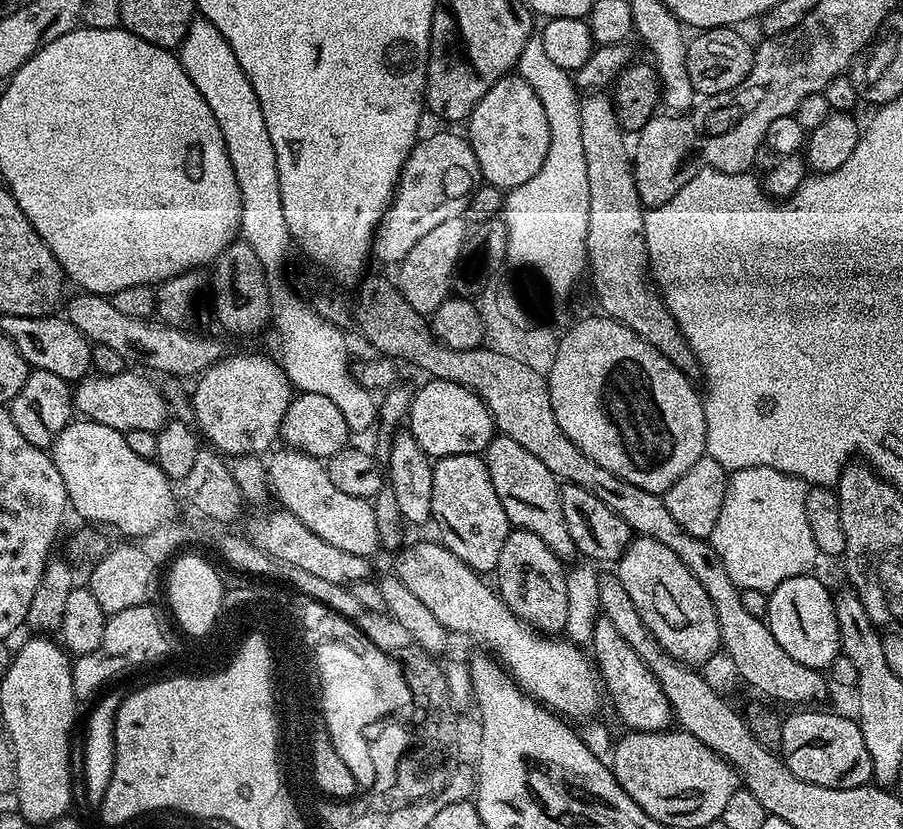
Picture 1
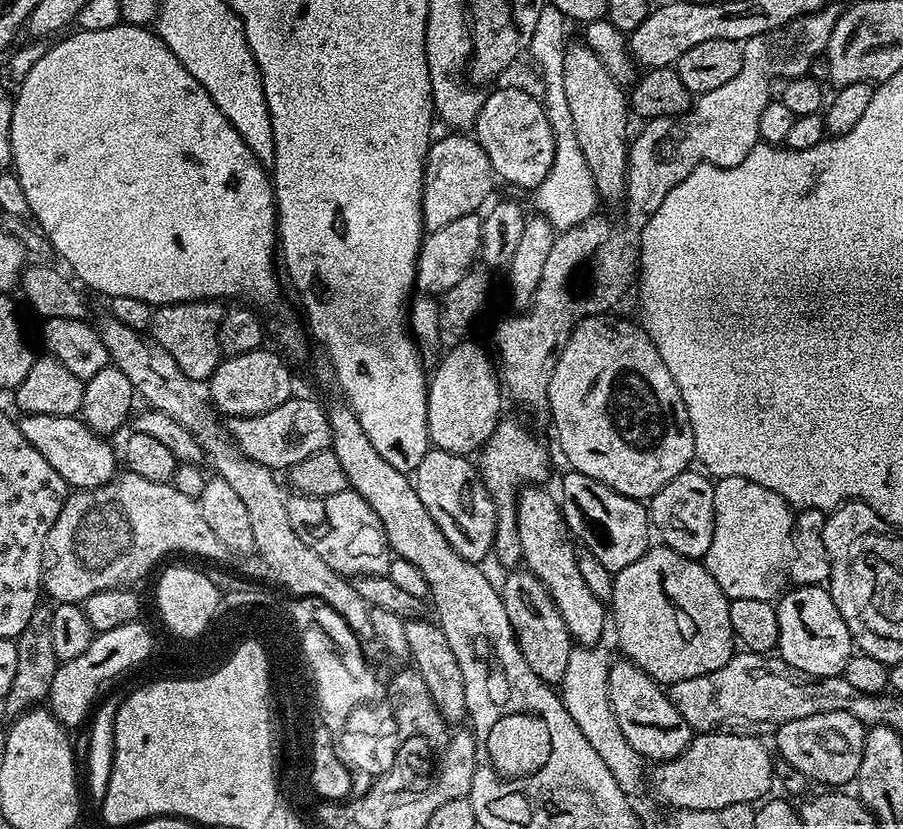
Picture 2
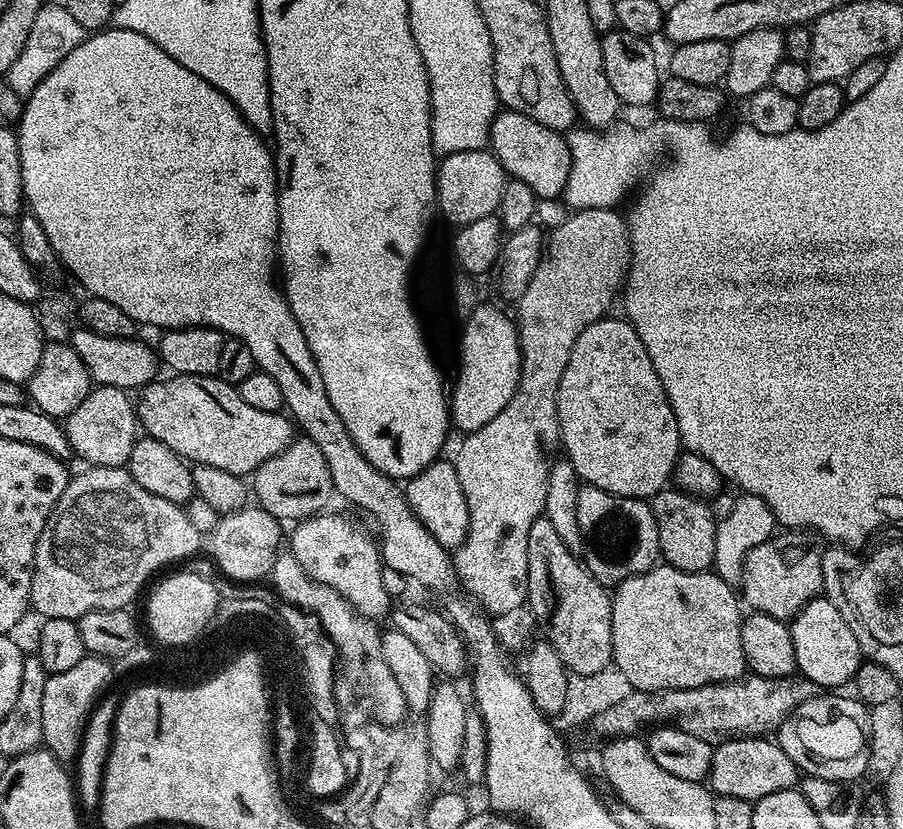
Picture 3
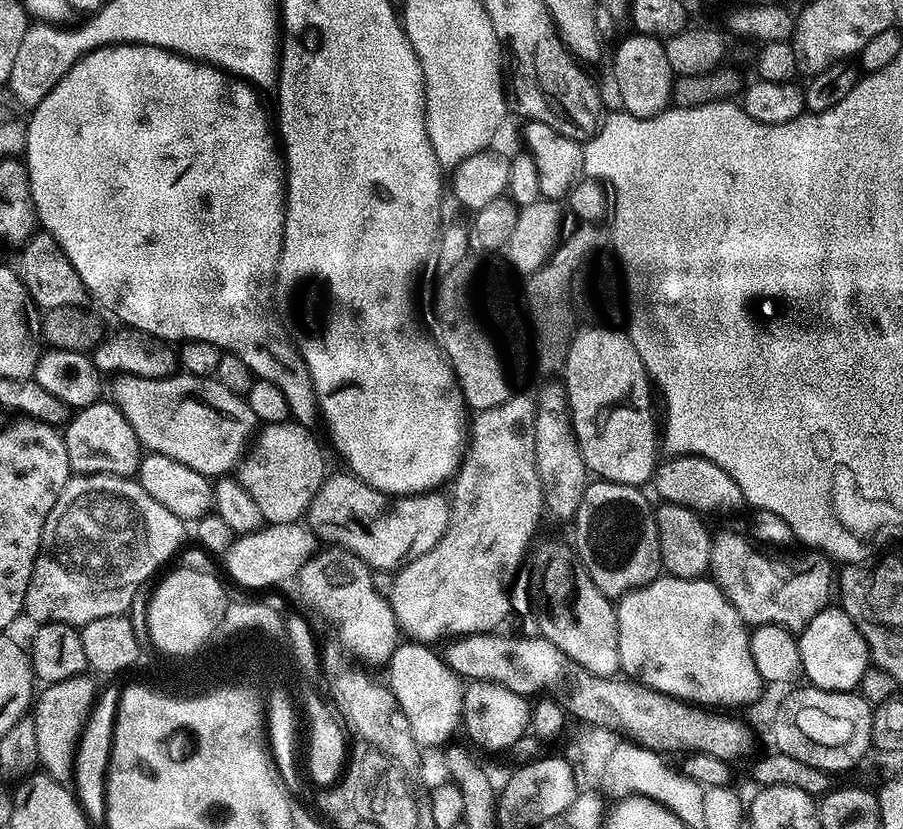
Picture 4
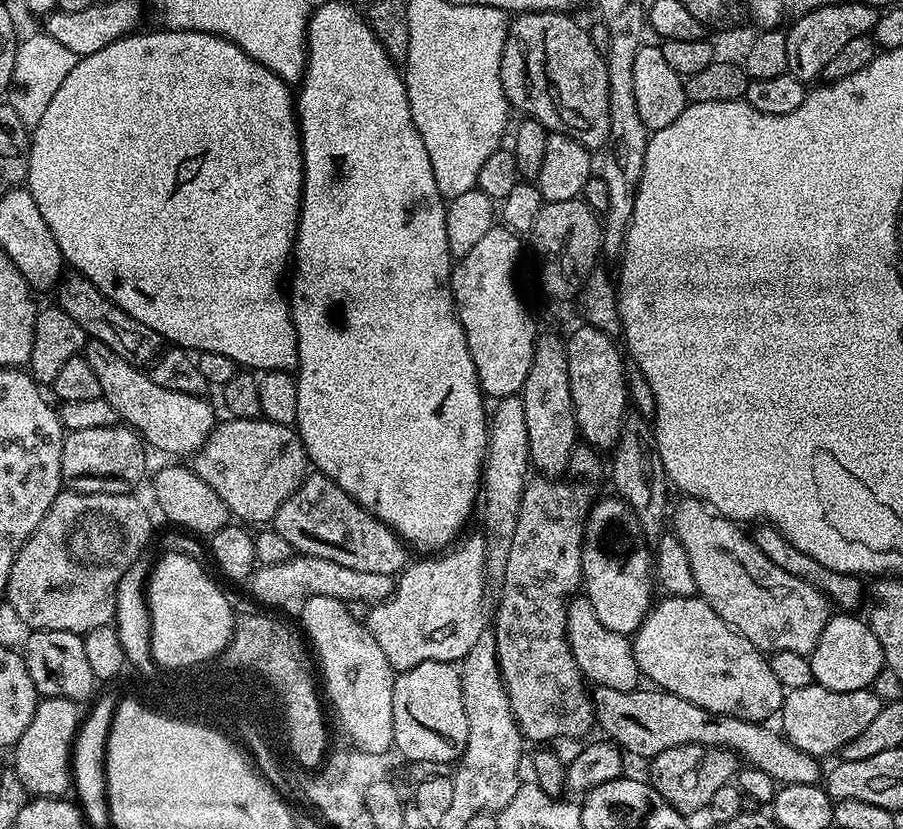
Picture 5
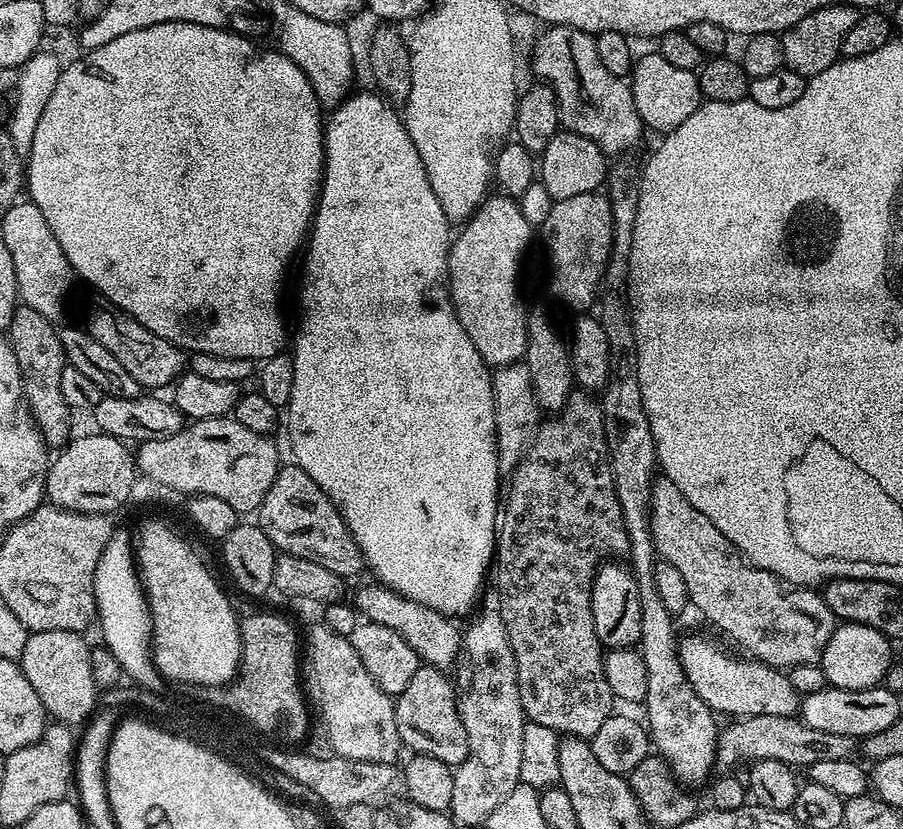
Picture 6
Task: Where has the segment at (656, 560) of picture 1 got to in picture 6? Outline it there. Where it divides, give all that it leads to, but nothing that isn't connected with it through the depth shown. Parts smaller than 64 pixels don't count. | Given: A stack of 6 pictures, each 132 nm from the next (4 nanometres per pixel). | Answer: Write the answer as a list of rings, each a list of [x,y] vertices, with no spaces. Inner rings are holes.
[[[688,636],[679,641],[680,661],[692,689],[713,712],[729,712],[732,718],[778,714],[796,716],[802,696],[791,685],[791,678],[781,669],[771,668],[755,658],[732,658],[702,636]]]

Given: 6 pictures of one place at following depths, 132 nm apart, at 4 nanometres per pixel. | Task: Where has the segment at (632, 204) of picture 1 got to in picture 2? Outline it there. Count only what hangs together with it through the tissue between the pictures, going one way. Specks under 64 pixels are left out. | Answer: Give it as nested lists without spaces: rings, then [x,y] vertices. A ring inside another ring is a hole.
[[[583,42],[569,43],[562,58],[562,90],[566,94],[566,106],[574,117],[574,130],[578,146],[590,166],[597,197],[608,204],[625,199],[628,190],[628,116],[630,104],[626,92],[616,79],[598,62],[598,54]]]

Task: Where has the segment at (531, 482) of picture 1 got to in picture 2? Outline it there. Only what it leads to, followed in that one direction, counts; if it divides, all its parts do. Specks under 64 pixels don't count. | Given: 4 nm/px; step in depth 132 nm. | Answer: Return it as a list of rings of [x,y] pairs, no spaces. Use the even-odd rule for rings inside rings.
[[[536,486],[525,491],[518,504],[523,563],[527,571],[536,575],[542,586],[546,586],[550,598],[554,598],[554,606],[558,606],[558,614],[562,614],[562,622],[566,622],[566,630],[572,635],[573,641],[580,646],[601,643],[605,639],[605,601],[594,598],[594,593],[586,587],[576,561],[578,548],[568,530],[568,523],[564,521],[564,513],[557,497],[553,493],[551,496],[550,493],[543,492],[544,490],[543,487]]]

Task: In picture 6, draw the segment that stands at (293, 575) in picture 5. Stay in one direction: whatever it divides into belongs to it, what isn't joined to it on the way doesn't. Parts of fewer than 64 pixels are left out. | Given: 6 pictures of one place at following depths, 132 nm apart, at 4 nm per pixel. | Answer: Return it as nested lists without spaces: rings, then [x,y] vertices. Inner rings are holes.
[[[371,583],[362,585],[356,592],[356,600],[354,599],[357,613],[367,623],[381,624],[397,632],[418,653],[425,665],[448,670],[456,659],[461,659],[462,632],[459,627],[456,629],[452,625],[455,623],[449,617],[435,612],[432,608],[425,608],[424,605],[406,598],[402,593],[395,592],[382,583]]]

